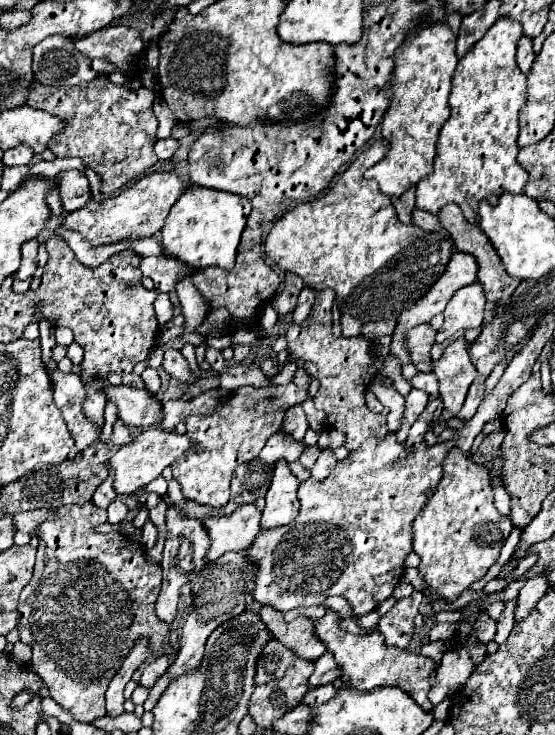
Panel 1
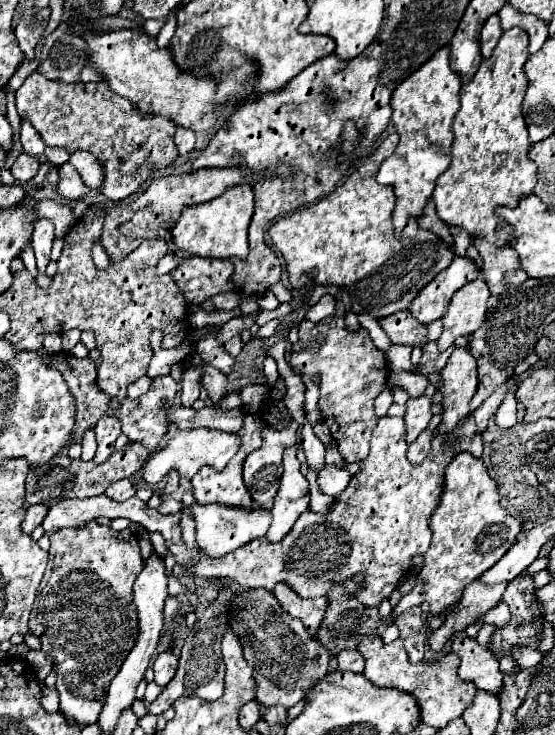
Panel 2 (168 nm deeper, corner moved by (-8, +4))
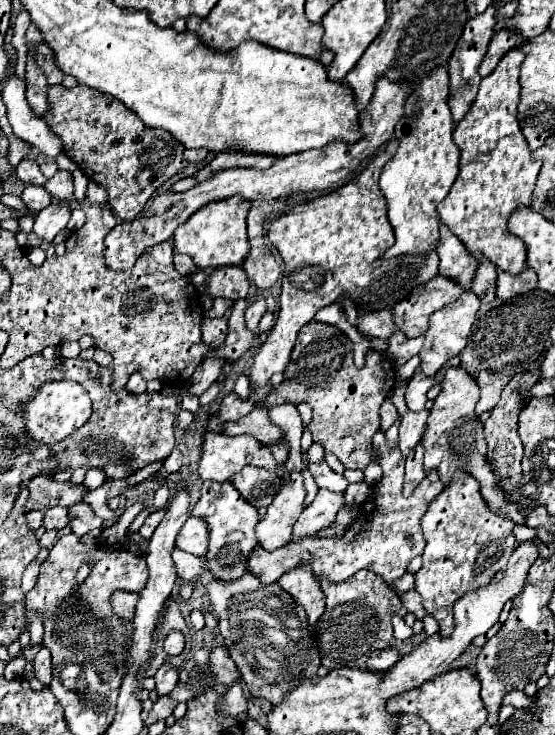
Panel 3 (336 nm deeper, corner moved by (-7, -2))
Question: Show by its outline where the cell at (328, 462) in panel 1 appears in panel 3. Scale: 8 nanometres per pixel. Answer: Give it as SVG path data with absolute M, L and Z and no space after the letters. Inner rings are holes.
M319 490L311 506L303 510L299 520L293 526L291 540L297 542L307 536L315 536L319 530L325 530L335 522L335 514L343 508L343 494L333 494L329 490Z

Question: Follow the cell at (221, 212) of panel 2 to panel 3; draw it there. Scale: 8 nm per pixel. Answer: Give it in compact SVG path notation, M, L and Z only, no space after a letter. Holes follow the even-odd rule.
M231 196L227 200L209 202L203 210L197 210L183 226L179 226L173 234L173 244L177 252L189 254L199 268L219 268L241 264L249 254L249 240L247 240L247 212L251 202L239 196Z

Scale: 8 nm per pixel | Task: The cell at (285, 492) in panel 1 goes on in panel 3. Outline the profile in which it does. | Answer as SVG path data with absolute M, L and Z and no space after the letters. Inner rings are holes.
M299 472L291 474L291 480L281 488L271 506L267 508L267 516L257 524L257 542L265 550L277 550L291 540L293 524L303 512L305 488L303 476Z

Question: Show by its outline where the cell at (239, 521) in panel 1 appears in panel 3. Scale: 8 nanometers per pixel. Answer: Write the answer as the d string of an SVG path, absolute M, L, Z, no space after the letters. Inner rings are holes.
M191 516L181 526L177 534L177 548L183 552L189 552L193 556L205 556L207 554L207 526L203 520Z

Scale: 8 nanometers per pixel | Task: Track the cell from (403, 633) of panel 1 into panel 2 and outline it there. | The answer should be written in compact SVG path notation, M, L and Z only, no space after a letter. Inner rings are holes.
M412 606L410 610L402 612L394 624L400 630L400 640L408 652L410 662L420 662L424 658L424 644L426 644L426 626L420 616L420 606Z

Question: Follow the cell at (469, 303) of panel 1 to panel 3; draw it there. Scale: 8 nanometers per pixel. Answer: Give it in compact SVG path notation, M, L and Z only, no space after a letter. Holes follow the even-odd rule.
M465 292L465 294L459 296L457 302L453 302L453 304L449 304L449 306L431 314L429 330L425 334L425 344L419 352L419 358L421 358L419 368L425 376L435 376L447 360L451 360L453 356L457 356L465 348L467 336L471 332L471 326L475 322L475 314L477 314L479 306L481 306L479 298L473 292Z

